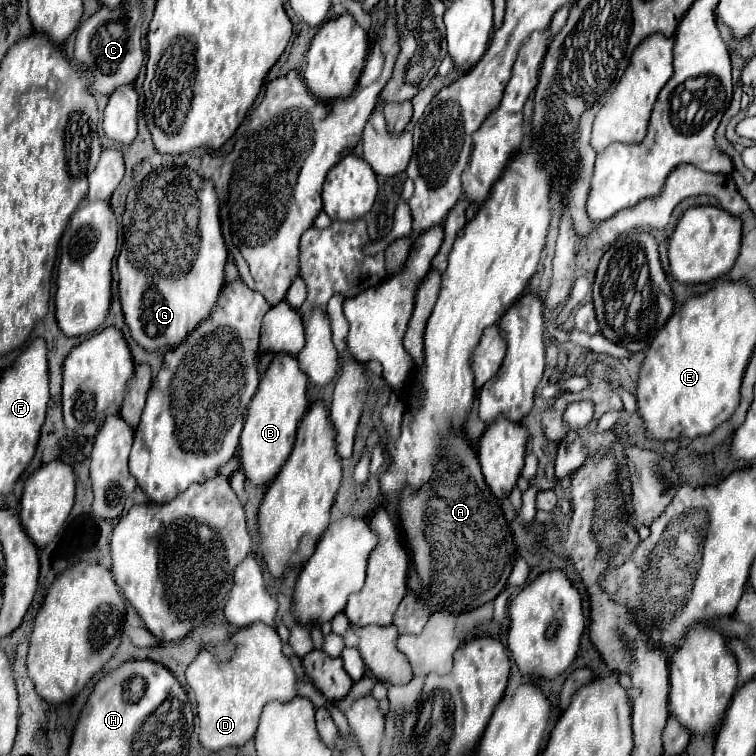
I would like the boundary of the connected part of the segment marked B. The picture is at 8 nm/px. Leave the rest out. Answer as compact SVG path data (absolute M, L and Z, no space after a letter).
M276 354L266 374L262 376L258 392L248 404L244 428L240 434L240 464L246 478L254 486L272 482L288 460L294 446L298 422L308 408L306 382L306 374L300 370L298 360L290 354Z

